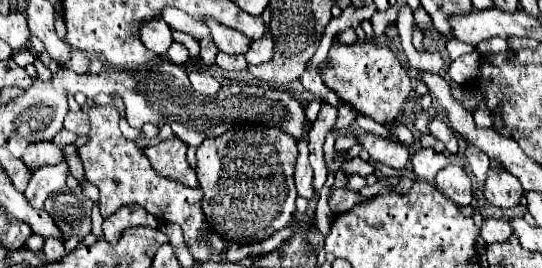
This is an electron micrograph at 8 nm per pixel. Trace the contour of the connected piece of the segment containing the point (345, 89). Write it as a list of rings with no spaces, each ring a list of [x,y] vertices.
[[[336,43],[332,45],[326,61],[320,67],[320,77],[356,111],[372,117],[378,123],[392,121],[402,113],[404,101],[410,97],[412,87],[404,65],[390,47],[376,43],[354,43],[354,45]]]

